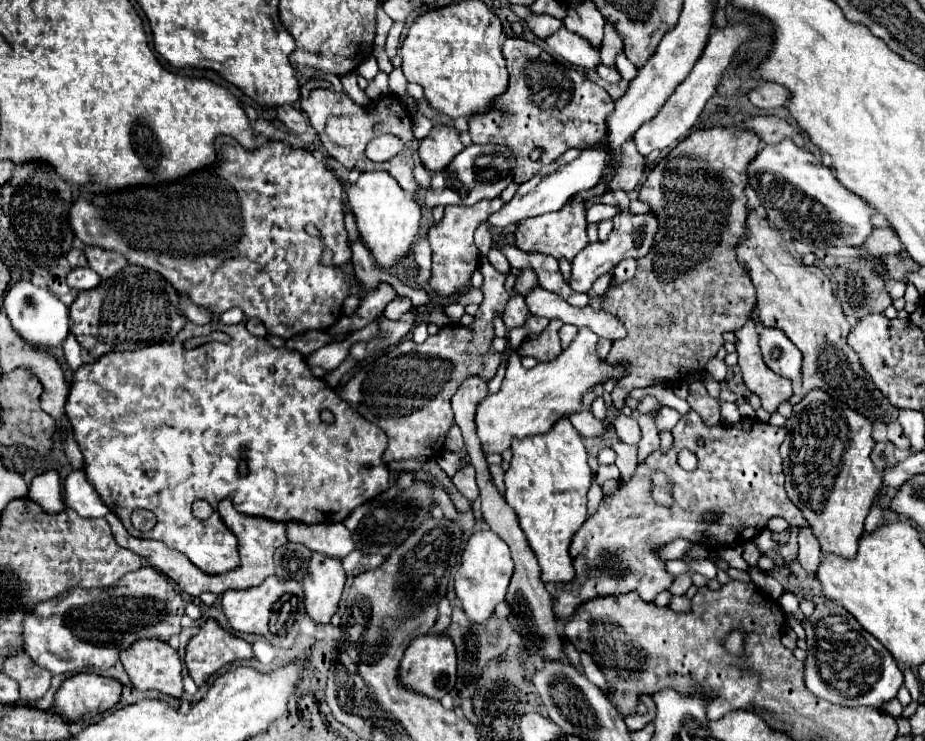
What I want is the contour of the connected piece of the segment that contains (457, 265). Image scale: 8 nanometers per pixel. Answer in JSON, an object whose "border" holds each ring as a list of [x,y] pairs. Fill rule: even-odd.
{"border":[[[480,200],[474,206],[446,206],[444,218],[434,224],[428,232],[428,240],[432,246],[432,278],[428,280],[428,286],[434,294],[444,298],[460,296],[466,288],[470,288],[470,278],[474,270],[478,270],[480,254],[474,244],[474,230],[476,226],[486,220],[490,214],[498,212],[502,208],[502,200]]]}

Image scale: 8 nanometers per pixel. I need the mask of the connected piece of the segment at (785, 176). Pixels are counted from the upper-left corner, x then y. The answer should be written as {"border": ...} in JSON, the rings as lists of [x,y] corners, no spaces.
{"border":[[[782,140],[780,144],[774,146],[766,146],[748,166],[748,176],[750,176],[750,184],[754,186],[754,190],[758,192],[762,206],[768,212],[768,220],[782,230],[788,230],[790,236],[798,242],[810,244],[814,248],[830,248],[830,246],[862,246],[866,242],[866,238],[872,234],[874,226],[872,226],[872,216],[874,216],[874,208],[864,202],[860,196],[852,194],[850,190],[846,190],[834,176],[834,172],[826,166],[820,164],[820,160],[796,146],[792,140]]]}

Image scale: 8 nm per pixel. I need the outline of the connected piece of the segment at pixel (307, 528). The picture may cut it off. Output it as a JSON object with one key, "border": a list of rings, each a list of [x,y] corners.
{"border":[[[288,522],[286,536],[290,542],[304,544],[312,552],[320,552],[334,558],[344,558],[356,548],[352,542],[350,530],[344,528],[344,524]]]}

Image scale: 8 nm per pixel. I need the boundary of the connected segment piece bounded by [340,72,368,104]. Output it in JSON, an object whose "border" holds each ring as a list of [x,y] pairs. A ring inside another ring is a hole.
{"border":[[[348,72],[348,74],[344,74],[344,76],[340,76],[340,82],[342,82],[342,86],[344,86],[344,92],[346,94],[350,94],[352,96],[352,100],[358,100],[358,102],[368,102],[368,96],[358,88],[358,84],[356,84],[356,72]]]}

